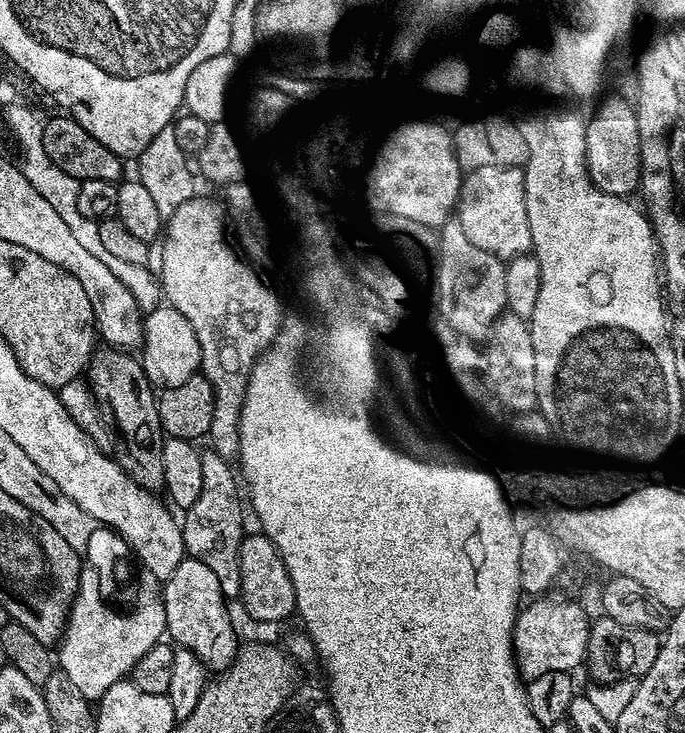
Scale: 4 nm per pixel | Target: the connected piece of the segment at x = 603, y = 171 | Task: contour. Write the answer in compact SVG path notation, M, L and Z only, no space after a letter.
M620 96L606 99L586 122L587 170L591 181L604 193L629 197L636 192L641 172L641 136L638 134L636 109Z

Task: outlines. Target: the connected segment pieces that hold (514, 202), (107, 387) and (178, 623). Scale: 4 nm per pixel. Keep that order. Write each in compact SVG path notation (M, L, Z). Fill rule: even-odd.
M482 166L482 170L467 173L460 186L458 219L470 242L481 250L490 250L490 254L505 262L525 255L532 247L532 239L526 212L524 169Z
M100 346L93 351L86 369L88 387L96 403L103 435L112 439L111 455L118 467L126 472L139 488L153 494L164 487L162 474L162 446L166 439L156 409L157 393L144 377L144 366L127 351Z
M185 557L175 567L174 573L163 581L161 596L166 610L165 633L181 648L188 648L212 672L224 671L232 664L240 649L234 626L226 608L226 597L218 585L218 578L205 563L192 557ZM171 636L171 637L170 637Z

